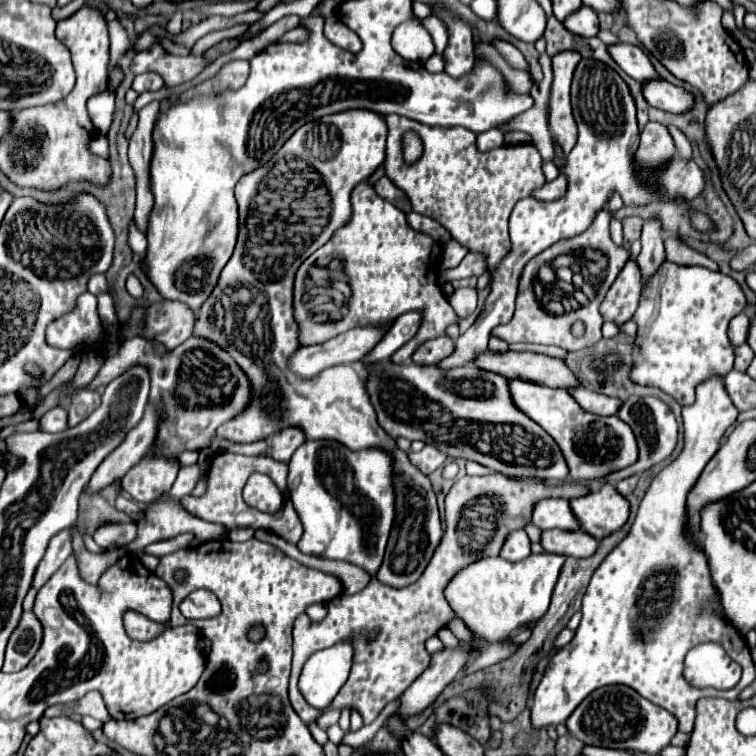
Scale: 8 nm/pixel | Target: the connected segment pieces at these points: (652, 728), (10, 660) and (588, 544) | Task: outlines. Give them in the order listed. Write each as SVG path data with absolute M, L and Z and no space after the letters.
M602 687L590 693L580 703L580 707L574 709L574 715L570 715L566 727L570 735L574 735L586 745L644 751L650 755L658 755L658 751L666 747L670 739L676 735L678 723L674 723L674 717L666 709L654 707L648 699L642 699L642 695L638 695L634 689Z
M24 611L18 627L10 635L2 671L14 673L24 669L32 661L40 643L42 643L42 623L36 619L32 611Z
M550 529L542 531L540 545L548 553L556 555L568 555L568 557L590 557L598 549L598 541L592 535L586 535L586 531L562 531L562 529Z

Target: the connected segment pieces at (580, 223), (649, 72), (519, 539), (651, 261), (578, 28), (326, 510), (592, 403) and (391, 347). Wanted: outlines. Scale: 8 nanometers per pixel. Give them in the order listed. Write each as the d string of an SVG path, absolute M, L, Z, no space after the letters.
M582 59L578 63L572 79L572 111L578 125L578 143L564 163L564 175L568 179L566 193L556 201L532 203L532 199L522 199L514 205L510 215L510 251L492 271L490 295L478 319L462 337L456 339L454 355L446 357L438 365L440 369L468 365L478 353L486 351L490 331L496 325L508 323L512 319L518 281L526 263L544 249L552 247L556 241L570 239L586 231L592 225L596 213L606 207L612 193L618 193L626 207L644 207L650 203L672 203L674 199L694 201L704 189L702 169L694 161L684 161L680 157L672 157L668 163L654 169L648 179L638 175L634 165L634 153L640 143L636 105L628 85L608 65L594 59Z
M616 43L616 45L608 45L608 53L620 65L620 69L626 71L632 79L636 81L656 79L656 71L640 47Z
M512 531L500 551L500 557L504 557L506 561L522 561L526 559L526 555L530 555L530 539L524 531Z
M650 219L644 223L642 229L642 251L636 257L636 263L642 273L642 285L660 269L660 265L666 261L664 241L662 241L662 227L656 219Z
M580 7L578 11L570 13L564 21L564 27L580 37L596 37L598 33L598 15L590 7Z
M320 439L302 443L288 467L288 493L303 526L298 549L322 559L348 561L374 575L382 563L396 511L390 451L380 447L352 451L338 441Z
M570 387L568 393L576 399L576 403L588 411L588 413L594 413L594 415L616 415L618 413L618 407L622 405L620 399L616 397L608 397L608 395L598 395L598 393L592 393L592 391L586 391L584 387Z
M412 311L412 313L400 315L394 321L394 325L390 327L390 331L384 337L386 339L386 359L418 333L418 327L420 327L420 321L422 321L420 315L422 315L420 311Z

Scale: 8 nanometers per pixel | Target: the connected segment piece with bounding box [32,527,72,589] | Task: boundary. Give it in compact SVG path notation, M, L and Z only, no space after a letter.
M72 527L60 531L58 535L54 535L50 539L46 555L42 557L42 561L40 561L38 569L36 569L32 587L40 589L52 577L52 573L70 557L70 553L72 553Z

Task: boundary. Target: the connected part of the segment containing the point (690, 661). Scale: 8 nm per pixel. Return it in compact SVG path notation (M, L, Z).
M698 645L686 655L684 675L692 685L730 689L738 683L742 669L730 661L720 645Z

